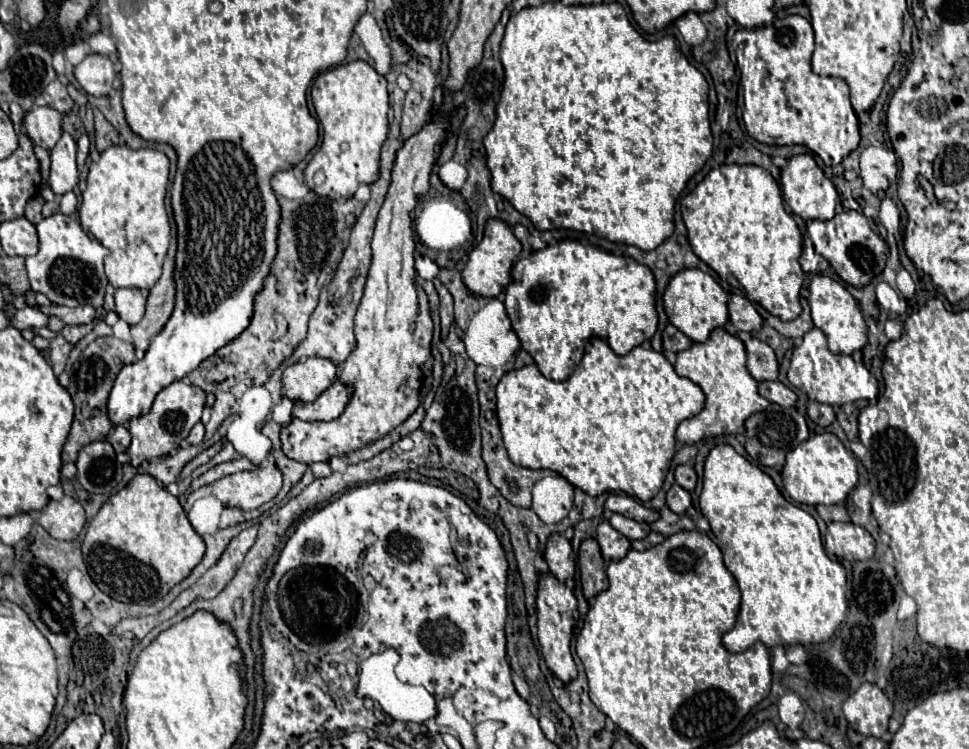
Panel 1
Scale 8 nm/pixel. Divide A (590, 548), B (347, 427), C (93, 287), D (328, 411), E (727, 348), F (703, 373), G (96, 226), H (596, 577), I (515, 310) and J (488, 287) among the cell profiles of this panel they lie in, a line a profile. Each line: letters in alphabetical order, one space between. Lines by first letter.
A H
B
C
D
E F
G
I
J

